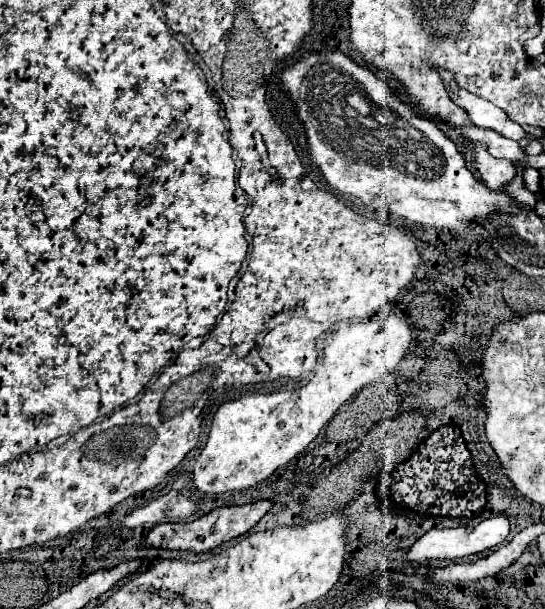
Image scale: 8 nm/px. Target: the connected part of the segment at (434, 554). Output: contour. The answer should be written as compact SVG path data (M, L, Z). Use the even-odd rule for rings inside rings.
M492 516L488 520L482 520L476 526L458 526L458 528L432 528L422 538L418 538L412 548L408 550L406 560L424 562L424 560L458 560L466 556L480 554L482 550L494 548L506 540L510 534L510 520L506 516Z

